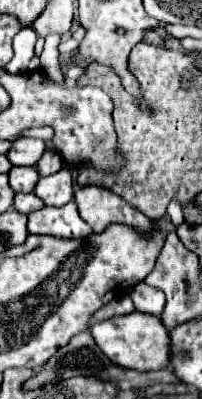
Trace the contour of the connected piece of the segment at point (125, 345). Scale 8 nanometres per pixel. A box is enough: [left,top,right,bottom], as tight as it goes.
[90,313,168,371]

